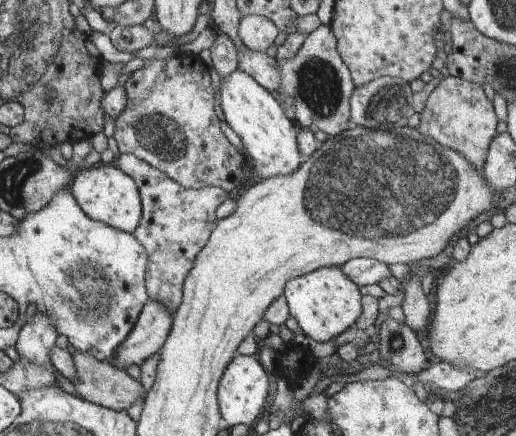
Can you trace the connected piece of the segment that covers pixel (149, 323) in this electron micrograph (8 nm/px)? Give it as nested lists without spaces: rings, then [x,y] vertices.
[[[150,299],[139,316],[138,323],[123,344],[116,349],[116,357],[110,363],[122,370],[130,365],[141,367],[148,357],[159,353],[167,344],[173,323],[174,317],[169,309]]]

